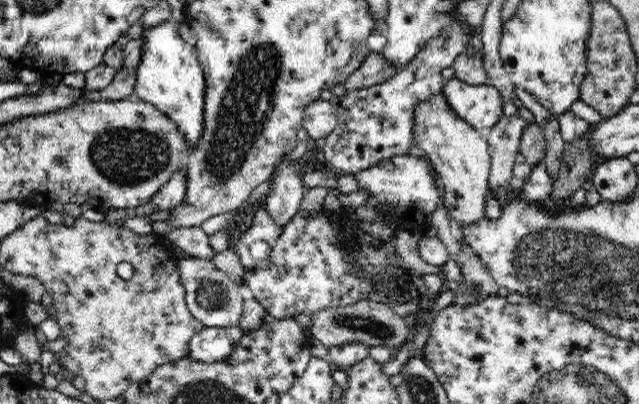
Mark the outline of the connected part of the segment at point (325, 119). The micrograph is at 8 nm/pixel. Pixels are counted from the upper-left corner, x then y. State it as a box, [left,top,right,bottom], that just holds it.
[302,98,337,139]

